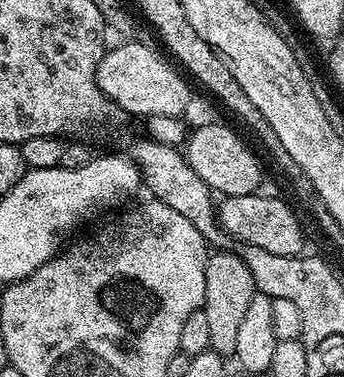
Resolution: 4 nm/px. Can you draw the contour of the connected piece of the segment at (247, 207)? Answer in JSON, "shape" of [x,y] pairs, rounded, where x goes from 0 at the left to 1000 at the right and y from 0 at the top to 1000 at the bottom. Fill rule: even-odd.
{"shape":[[[651,517],[634,531],[637,597],[663,626],[718,655],[770,660],[770,671],[805,671],[805,682],[869,682],[881,666],[881,602],[858,560],[823,528],[799,517]]]}

